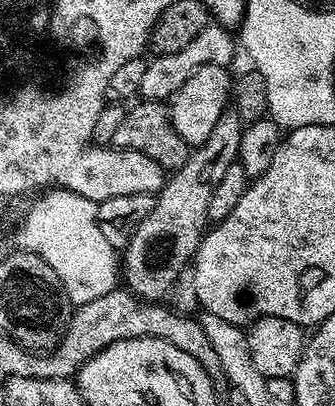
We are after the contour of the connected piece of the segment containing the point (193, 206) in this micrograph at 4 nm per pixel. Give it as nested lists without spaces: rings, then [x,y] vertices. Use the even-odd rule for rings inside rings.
[[[234,110],[223,112],[220,122],[212,126],[212,134],[208,134],[206,141],[199,148],[191,151],[189,158],[162,185],[162,191],[157,193],[154,209],[140,222],[140,226],[130,236],[130,244],[120,256],[120,276],[125,287],[135,296],[151,302],[162,302],[170,295],[170,287],[179,276],[183,268],[193,261],[199,244],[202,243],[204,233],[208,228],[206,214],[208,212],[208,198],[212,198],[212,190],[228,174],[228,166],[232,166],[238,159],[240,138],[244,121]]]

